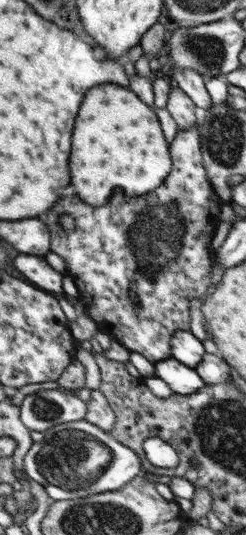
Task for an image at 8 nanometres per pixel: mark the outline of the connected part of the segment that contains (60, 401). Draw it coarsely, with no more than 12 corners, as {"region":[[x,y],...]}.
{"region":[[57,389],[24,396],[22,424],[42,432],[82,419],[86,404]]}

